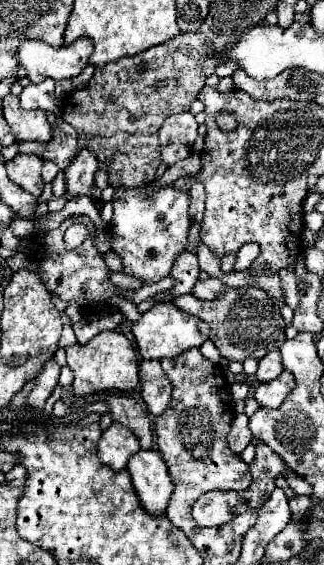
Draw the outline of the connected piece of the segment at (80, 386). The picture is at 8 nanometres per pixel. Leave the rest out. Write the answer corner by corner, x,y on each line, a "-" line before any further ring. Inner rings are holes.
99,332
95,338
91,338
85,346
73,344
67,346
67,364
75,374
73,380
73,396
85,398
97,392
129,392
135,390
139,384
139,358
133,348
133,344
127,340
121,332

